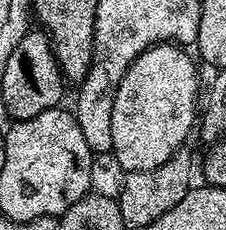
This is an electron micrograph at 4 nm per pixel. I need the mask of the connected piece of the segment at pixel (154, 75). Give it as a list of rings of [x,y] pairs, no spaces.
[[[163,43],[154,44],[149,46],[148,49],[142,51],[136,59],[134,59],[132,66],[126,71],[125,77],[122,79],[119,86],[116,87],[116,94],[114,95],[114,107],[113,114],[111,116],[111,134],[113,136],[113,145],[111,149],[111,156],[116,156],[116,161],[121,165],[121,170],[124,173],[137,173],[138,171],[150,171],[154,167],[162,167],[162,163],[166,163],[166,159],[170,159],[170,155],[174,155],[174,151],[178,151],[185,144],[184,141],[188,136],[193,136],[194,126],[198,121],[198,101],[196,105],[196,96],[201,96],[202,85],[200,89],[200,77],[196,74],[197,62],[194,60],[192,62],[192,57],[188,54],[189,50],[187,48],[181,47],[179,44],[175,43]]]

